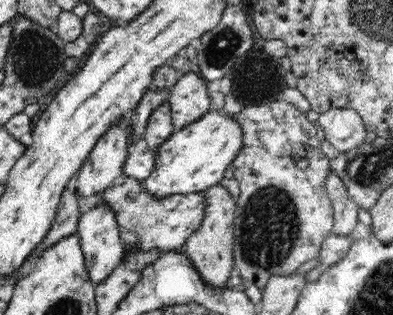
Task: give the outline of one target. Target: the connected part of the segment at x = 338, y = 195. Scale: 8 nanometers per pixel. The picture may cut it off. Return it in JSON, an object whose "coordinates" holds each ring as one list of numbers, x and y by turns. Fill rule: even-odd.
{"coordinates":[[329,171,325,179,325,190,333,207,333,233,335,235,350,236,357,224,357,203,349,197,347,187,343,180,335,174,335,171]]}

